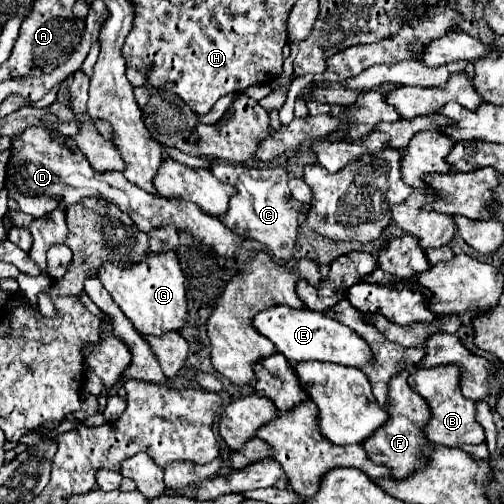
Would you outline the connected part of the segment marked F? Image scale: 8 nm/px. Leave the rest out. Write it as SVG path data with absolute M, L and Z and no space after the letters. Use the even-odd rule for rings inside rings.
M400 371L396 377L392 377L392 381L388 381L386 413L388 413L386 425L376 429L376 433L372 433L372 437L368 437L368 441L364 441L362 447L368 453L370 461L390 469L392 479L404 479L410 473L414 473L420 465L424 465L424 457L420 455L420 445L428 443L428 439L422 433L422 427L430 419L426 401L420 395L416 395L406 383L406 371Z

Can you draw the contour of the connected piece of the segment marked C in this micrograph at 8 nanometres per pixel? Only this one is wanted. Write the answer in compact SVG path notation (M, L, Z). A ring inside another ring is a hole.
M214 163L210 167L212 175L216 175L223 183L228 183L236 189L236 195L230 199L230 207L226 215L218 219L240 237L256 239L274 259L292 259L294 243L298 235L298 215L304 205L290 199L288 175L284 167L262 169L250 165L230 165L230 163Z

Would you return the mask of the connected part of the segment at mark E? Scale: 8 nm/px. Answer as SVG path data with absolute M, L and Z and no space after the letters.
M274 305L272 309L260 311L252 319L252 325L258 333L268 337L276 345L276 351L282 353L288 361L330 361L330 363L352 365L352 367L360 367L360 365L366 365L366 363L372 361L372 351L366 345L366 341L364 339L360 341L360 337L356 333L352 333L352 329L340 325L336 319L328 317L326 313L318 313L318 311L312 311L312 309L292 309L292 307L286 307L286 305Z

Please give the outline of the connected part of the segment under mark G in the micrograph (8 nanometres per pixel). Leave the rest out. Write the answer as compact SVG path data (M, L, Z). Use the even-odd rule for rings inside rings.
M174 251L150 253L146 261L134 263L130 267L120 267L114 263L104 263L98 269L98 279L110 293L114 303L132 321L134 329L144 335L162 335L166 331L178 331L186 323L186 287L184 273L180 269Z

